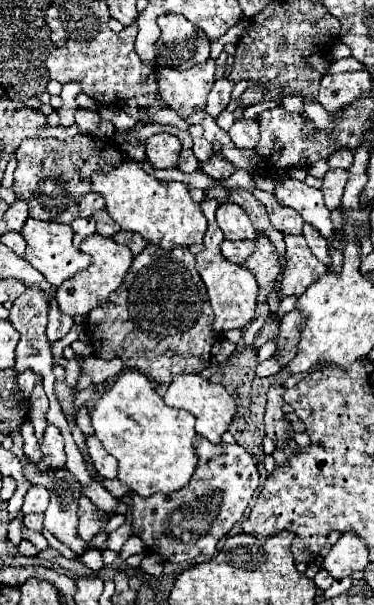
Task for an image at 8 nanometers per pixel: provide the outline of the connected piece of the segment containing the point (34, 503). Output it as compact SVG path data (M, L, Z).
M33 486L23 502L23 514L45 512L49 506L49 490L45 486Z

